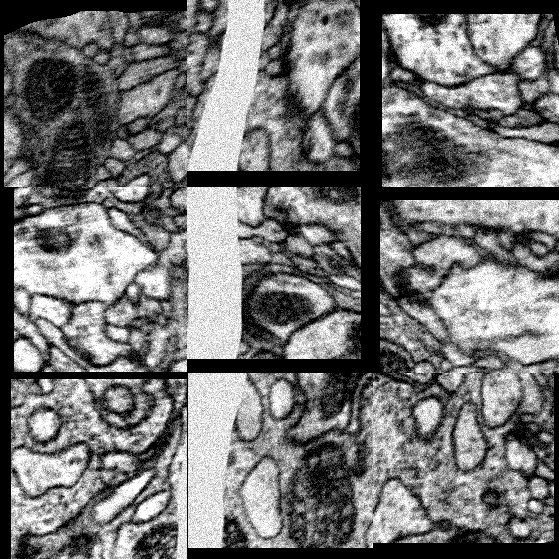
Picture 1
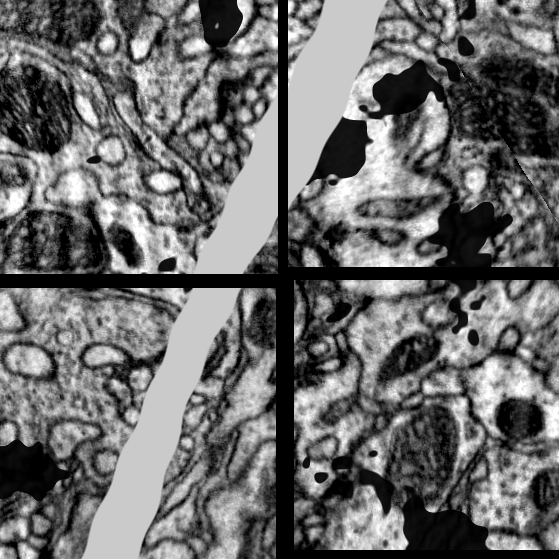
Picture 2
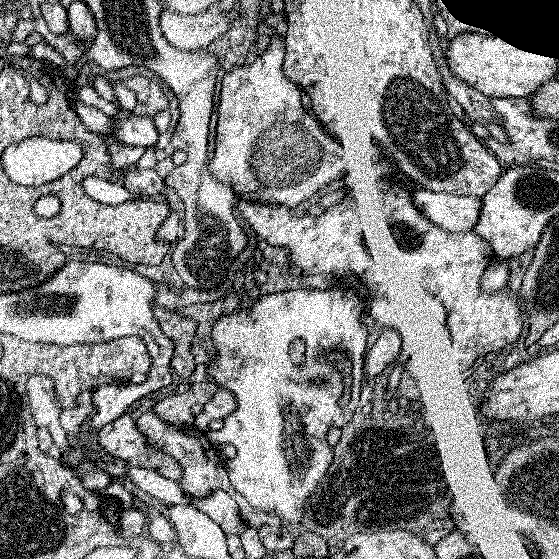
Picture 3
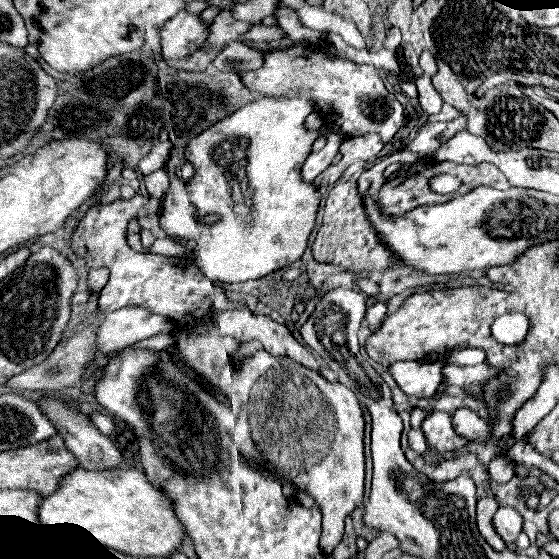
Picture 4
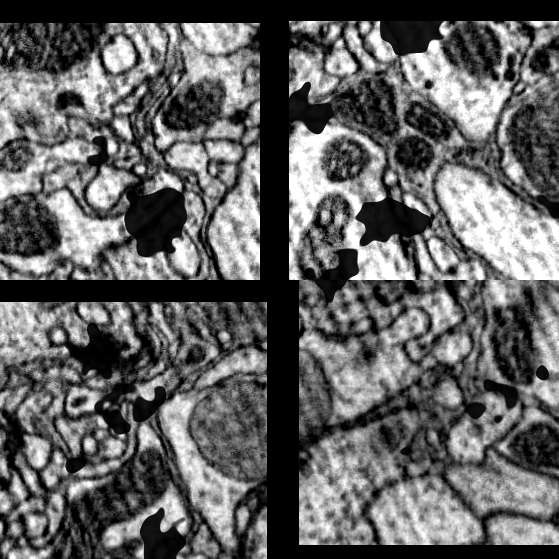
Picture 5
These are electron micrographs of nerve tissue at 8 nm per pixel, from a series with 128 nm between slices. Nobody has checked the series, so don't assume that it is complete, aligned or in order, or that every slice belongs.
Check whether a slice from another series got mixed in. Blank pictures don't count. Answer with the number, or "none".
none

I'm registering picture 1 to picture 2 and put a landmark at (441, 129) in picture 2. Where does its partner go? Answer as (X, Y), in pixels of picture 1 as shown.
(84, 211)

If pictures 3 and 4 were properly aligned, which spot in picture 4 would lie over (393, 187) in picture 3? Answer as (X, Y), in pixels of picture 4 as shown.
(189, 331)

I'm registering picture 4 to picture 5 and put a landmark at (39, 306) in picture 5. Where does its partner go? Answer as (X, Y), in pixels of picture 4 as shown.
(527, 296)

